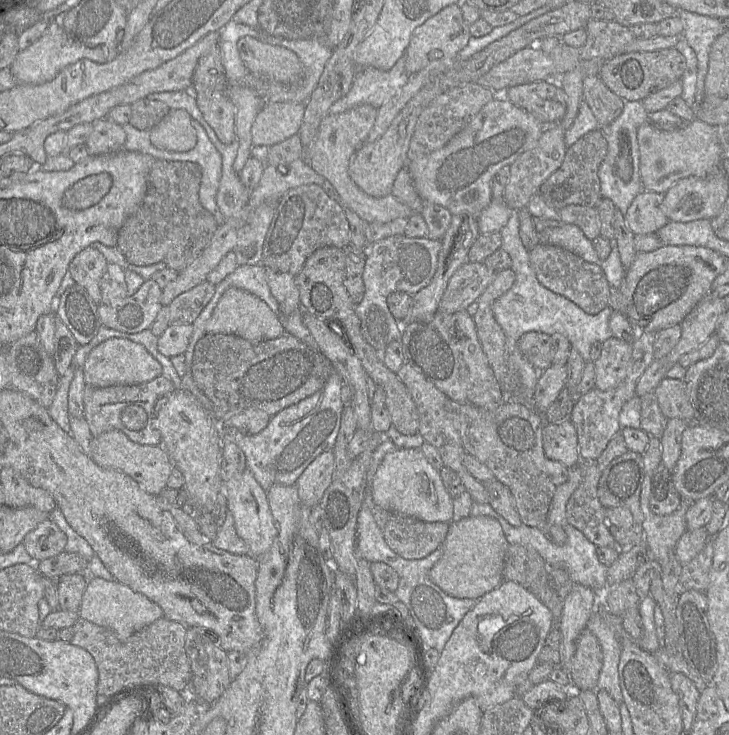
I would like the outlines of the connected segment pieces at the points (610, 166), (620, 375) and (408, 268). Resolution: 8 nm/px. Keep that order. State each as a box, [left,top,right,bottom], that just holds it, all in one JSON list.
[[598,101,685,216],[594,337,633,391],[355,235,440,354]]

